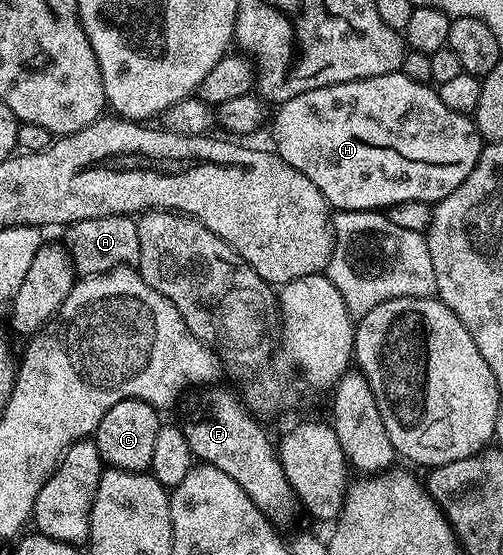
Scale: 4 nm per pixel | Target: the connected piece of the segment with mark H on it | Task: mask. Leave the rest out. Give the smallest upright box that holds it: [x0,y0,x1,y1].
[271,73,483,211]

